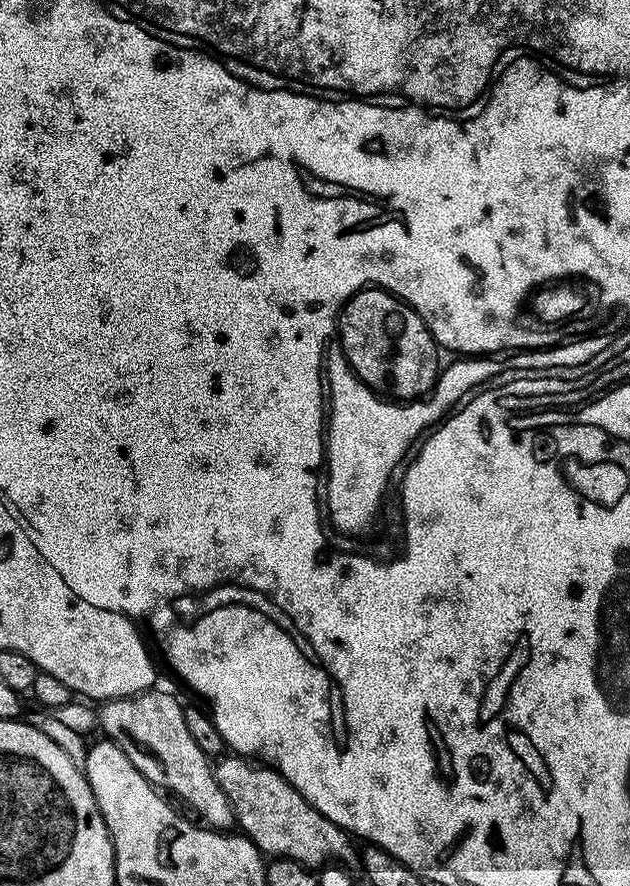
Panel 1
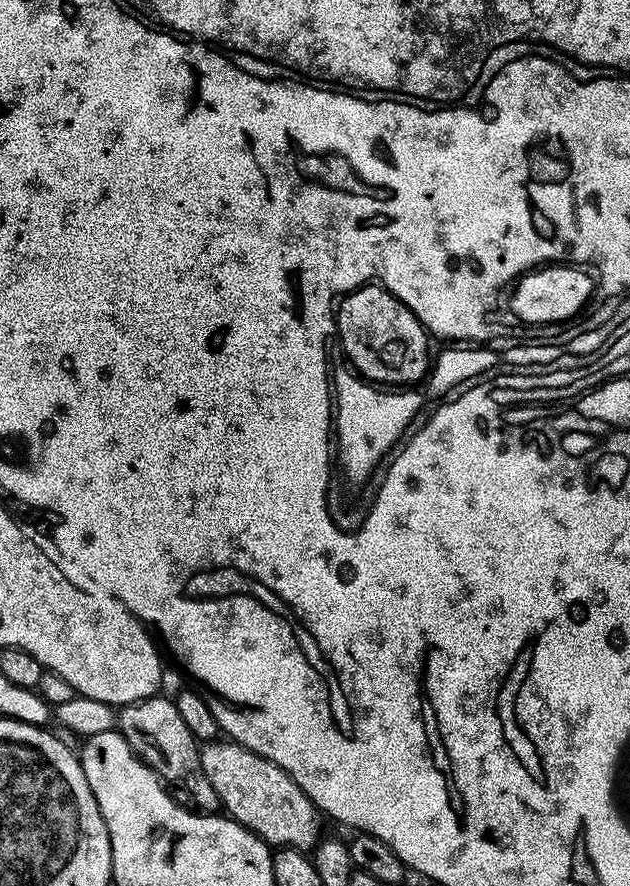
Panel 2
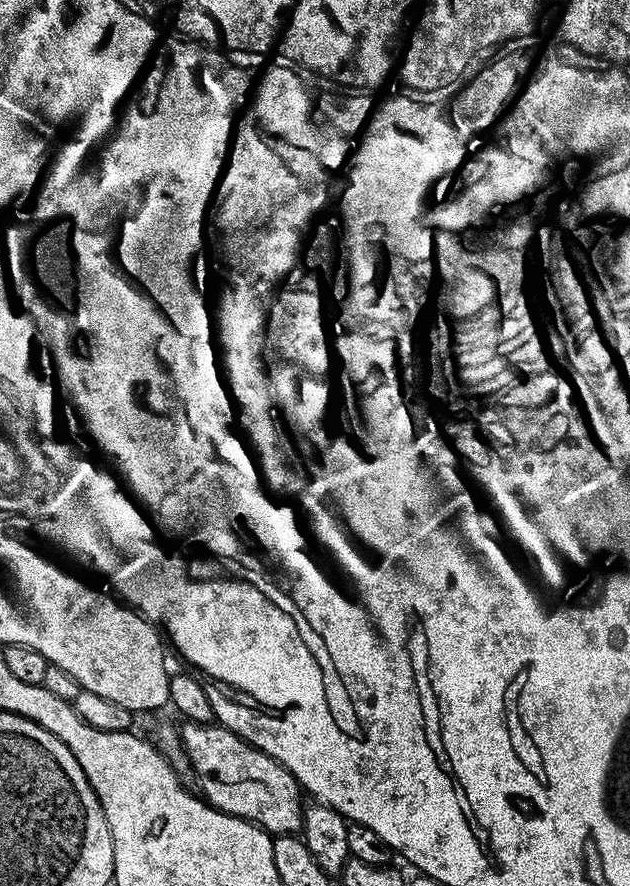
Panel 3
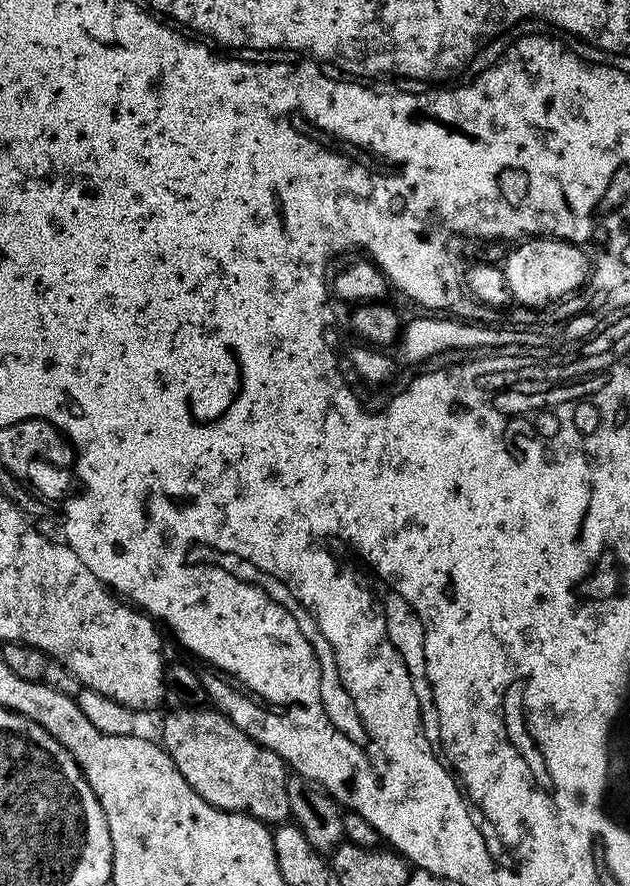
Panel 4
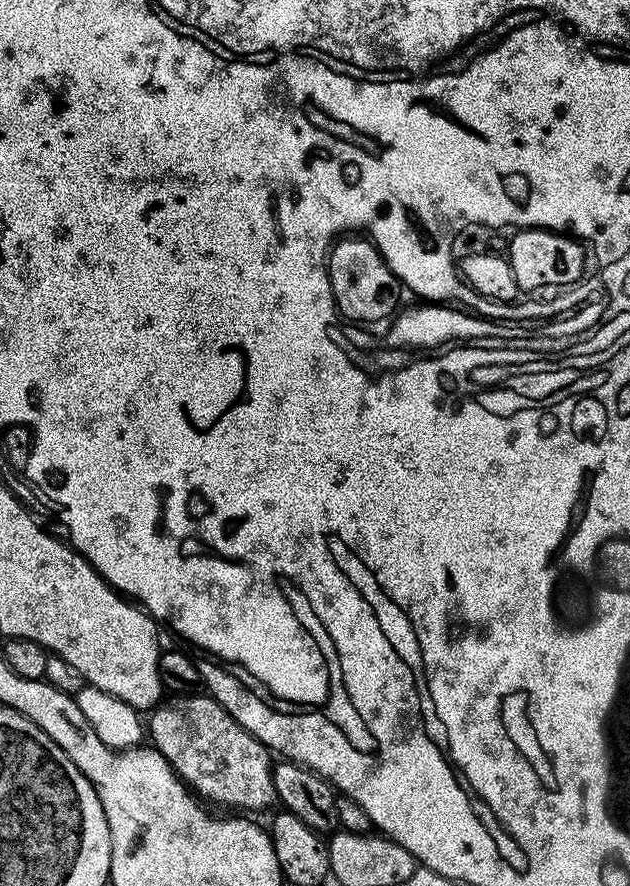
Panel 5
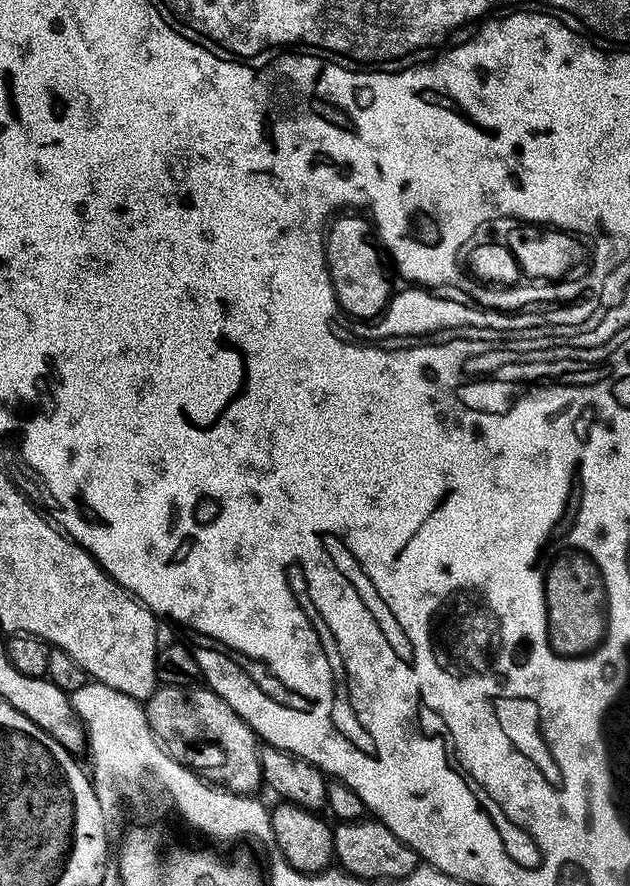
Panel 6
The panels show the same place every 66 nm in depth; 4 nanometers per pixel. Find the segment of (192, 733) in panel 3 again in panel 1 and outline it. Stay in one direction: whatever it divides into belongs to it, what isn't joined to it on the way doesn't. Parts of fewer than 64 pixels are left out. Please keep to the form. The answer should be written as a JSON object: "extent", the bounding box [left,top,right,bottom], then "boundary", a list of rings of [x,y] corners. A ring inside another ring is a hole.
{"extent":[214,754,358,870],"boundary":[[[228,754],[215,761],[214,771],[222,794],[230,798],[239,831],[256,843],[265,857],[293,860],[309,870],[319,870],[329,861],[344,866],[357,863],[358,848],[352,845],[353,837],[314,810],[314,806],[310,806],[310,802],[306,802],[275,768]]]}

